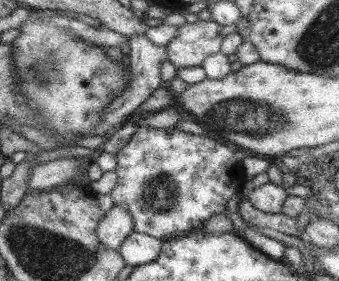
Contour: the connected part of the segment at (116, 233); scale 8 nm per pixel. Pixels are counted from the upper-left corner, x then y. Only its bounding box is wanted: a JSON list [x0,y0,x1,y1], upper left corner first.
[97,206,134,250]

